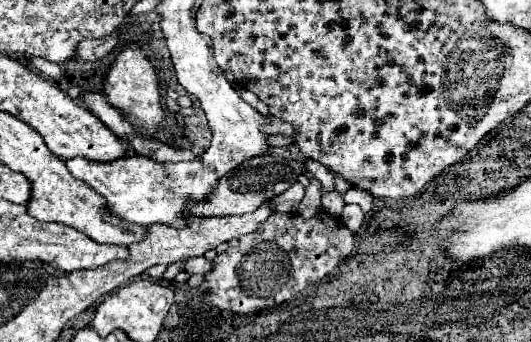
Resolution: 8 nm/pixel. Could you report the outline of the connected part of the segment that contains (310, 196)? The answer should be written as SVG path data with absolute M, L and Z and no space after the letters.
M311 178L311 184L305 188L305 198L299 206L299 214L303 218L313 218L321 212L321 182L317 178Z

